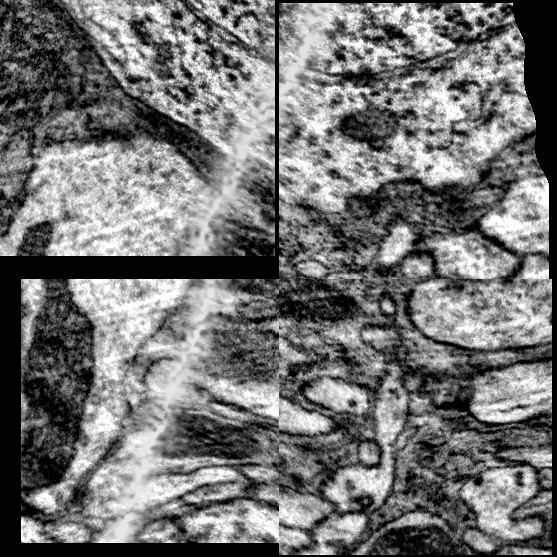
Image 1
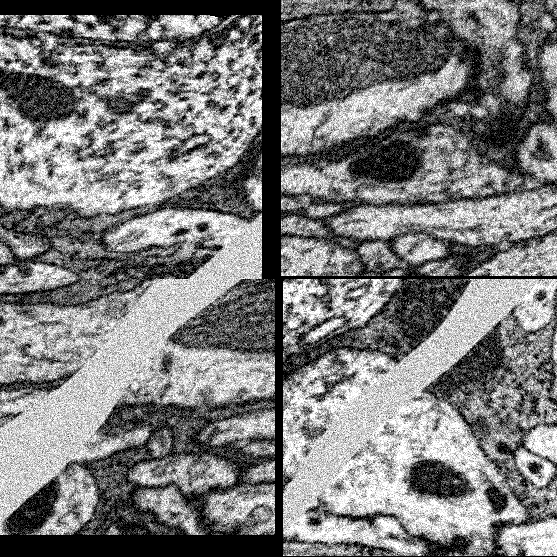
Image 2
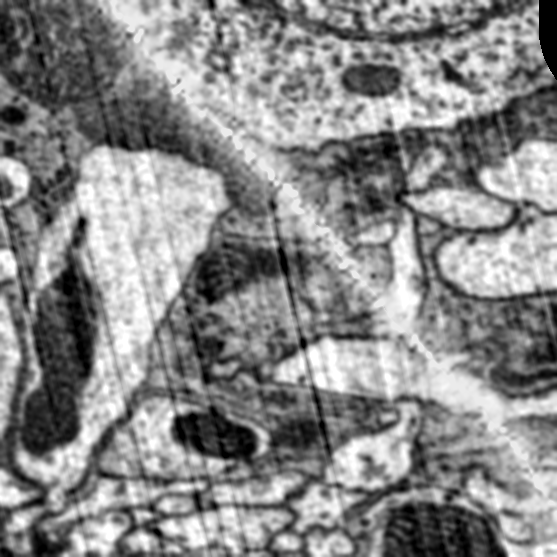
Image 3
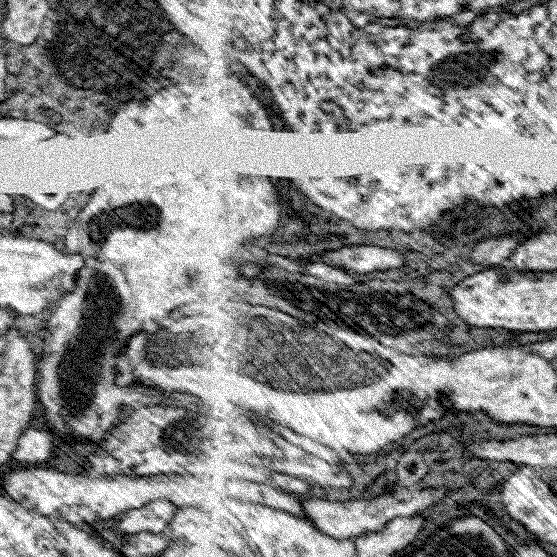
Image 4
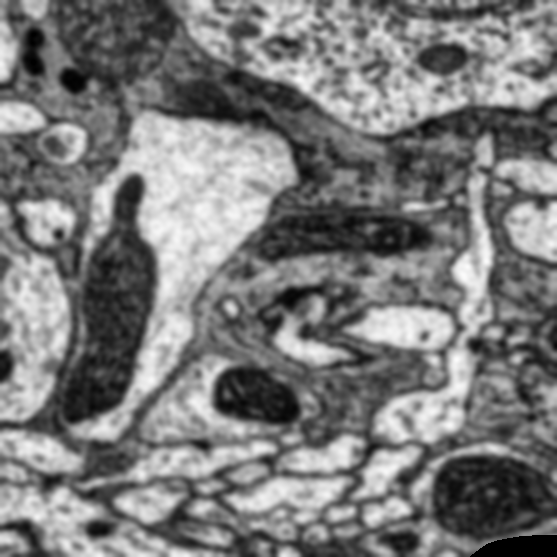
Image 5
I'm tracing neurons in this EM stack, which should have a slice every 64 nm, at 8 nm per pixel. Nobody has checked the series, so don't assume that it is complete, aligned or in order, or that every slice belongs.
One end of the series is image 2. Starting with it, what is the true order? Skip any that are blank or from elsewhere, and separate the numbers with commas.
2, 4, 1, 5, 3

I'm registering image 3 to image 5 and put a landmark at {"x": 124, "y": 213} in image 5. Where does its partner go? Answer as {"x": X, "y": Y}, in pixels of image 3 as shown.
{"x": 75, "y": 250}

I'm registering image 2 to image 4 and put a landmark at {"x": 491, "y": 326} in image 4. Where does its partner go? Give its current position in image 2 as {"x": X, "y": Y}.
{"x": 45, "y": 288}

